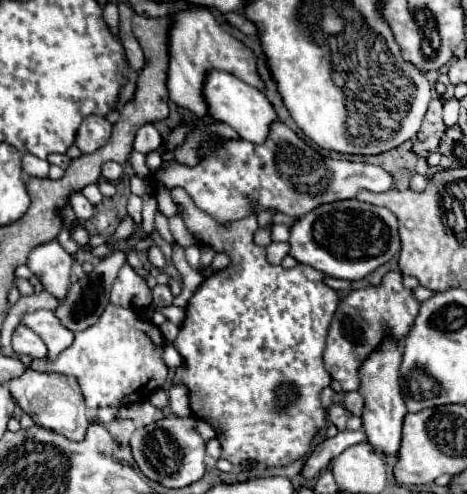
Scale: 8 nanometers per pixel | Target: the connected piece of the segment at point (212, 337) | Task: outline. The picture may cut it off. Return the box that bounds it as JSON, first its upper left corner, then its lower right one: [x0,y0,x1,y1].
[172,188,338,470]

